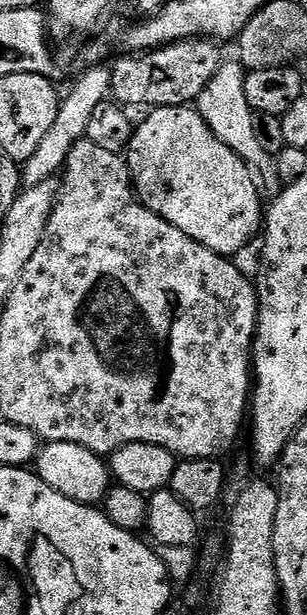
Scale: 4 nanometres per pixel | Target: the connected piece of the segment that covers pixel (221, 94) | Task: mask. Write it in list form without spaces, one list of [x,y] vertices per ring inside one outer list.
[[[237,59],[223,60],[216,75],[208,83],[208,87],[204,87],[204,91],[199,95],[196,108],[198,114],[208,123],[208,127],[212,127],[220,143],[232,147],[232,151],[236,151],[236,155],[245,159],[246,164],[257,170],[259,174],[266,173],[269,169],[271,172],[272,158],[266,154],[264,147],[260,147],[260,142],[256,140],[256,127],[252,124],[255,112],[248,107],[243,80],[242,62]]]

